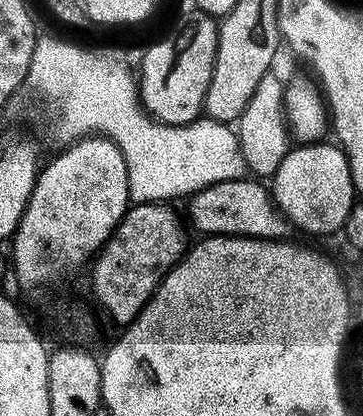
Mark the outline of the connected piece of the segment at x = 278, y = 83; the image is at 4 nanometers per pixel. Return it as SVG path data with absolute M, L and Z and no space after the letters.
M274 75L260 79L259 86L248 100L236 122L238 142L247 170L255 178L270 179L280 167L284 155L292 148L291 131L287 126L284 81Z

